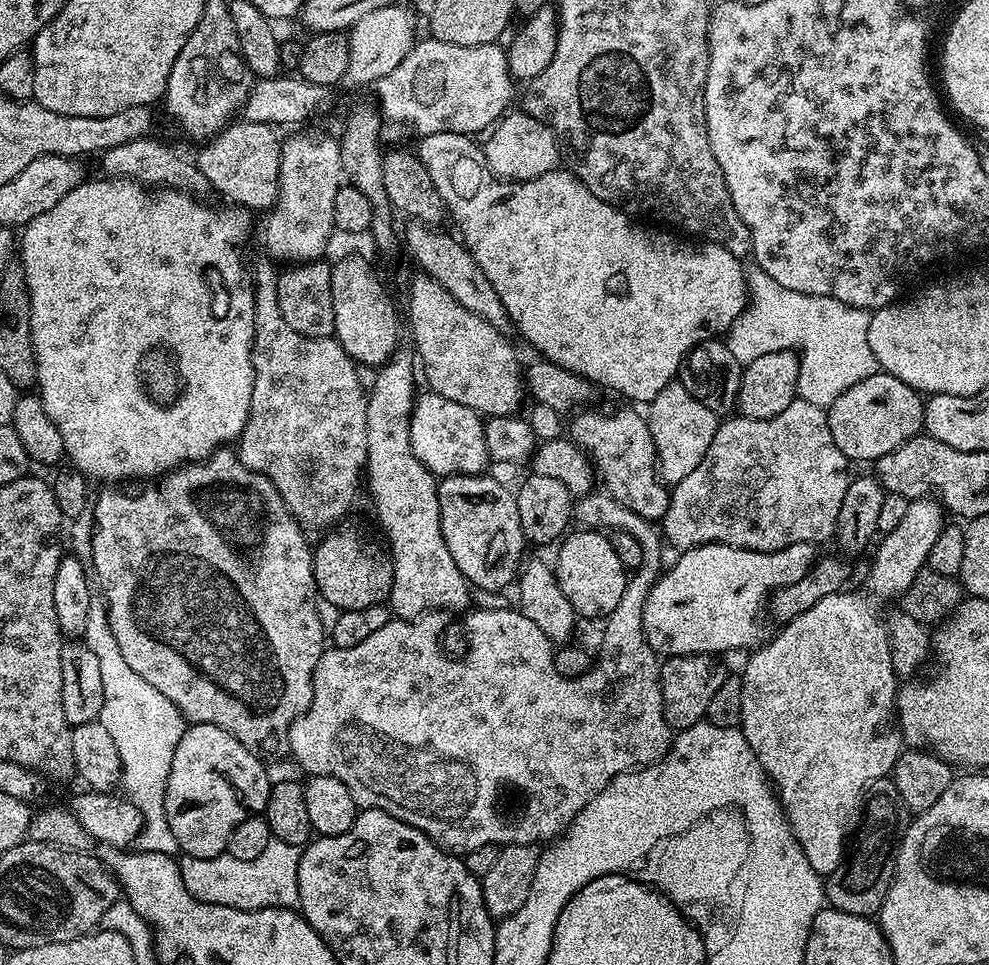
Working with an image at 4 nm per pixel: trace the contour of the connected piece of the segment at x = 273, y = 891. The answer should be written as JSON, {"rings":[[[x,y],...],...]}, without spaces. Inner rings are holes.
{"rings":[[[272,839],[258,854],[258,858],[250,858],[250,862],[242,862],[242,858],[230,855],[214,858],[194,858],[181,855],[178,863],[182,882],[186,882],[186,890],[194,898],[202,902],[210,902],[218,906],[230,906],[238,910],[258,910],[259,908],[290,908],[300,907],[298,894],[298,862],[301,849],[295,844],[287,844]]]}

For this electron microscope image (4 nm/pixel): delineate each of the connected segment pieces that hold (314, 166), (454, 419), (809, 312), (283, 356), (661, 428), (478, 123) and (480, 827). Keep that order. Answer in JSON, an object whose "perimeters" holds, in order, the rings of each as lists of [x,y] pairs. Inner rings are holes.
{"perimeters":[[[[300,132],[281,143],[280,193],[264,224],[264,248],[273,256],[273,261],[288,260],[284,262],[289,265],[306,264],[325,255],[323,252],[327,250],[336,228],[334,197],[344,179],[340,141],[335,135]]],[[[431,390],[417,395],[416,404],[412,408],[410,418],[410,442],[414,454],[420,462],[437,478],[446,476],[479,476],[489,467],[488,450],[486,448],[486,434],[484,433],[484,420],[480,413],[472,408],[462,406],[458,402],[450,402],[450,398],[442,398]]],[[[755,266],[747,269],[746,279],[748,305],[726,333],[730,354],[738,358],[740,365],[754,362],[754,358],[762,358],[762,354],[789,350],[812,352],[810,398],[817,406],[826,410],[840,397],[841,392],[847,390],[849,378],[876,364],[868,341],[869,313],[865,309],[849,308],[847,304],[829,296],[811,296],[798,290],[786,290],[786,286],[778,286],[778,282],[774,282],[774,278],[766,274],[766,270]],[[843,368],[846,375],[853,376],[840,376]]],[[[271,263],[268,264],[254,268],[254,394],[250,394],[250,414],[238,441],[238,455],[250,470],[270,478],[305,533],[323,533],[339,525],[336,523],[343,518],[344,511],[356,496],[356,487],[362,484],[362,473],[368,462],[368,397],[365,385],[360,385],[357,365],[337,340],[303,336],[286,322],[286,318],[282,318],[276,289],[278,272],[271,268]]],[[[679,382],[668,384],[654,399],[647,401],[646,419],[648,429],[654,438],[656,447],[656,467],[658,475],[665,485],[675,486],[702,462],[706,450],[710,450],[710,442],[714,442],[717,413],[712,412],[686,386]]],[[[428,36],[419,39],[410,53],[398,64],[397,69],[374,85],[378,96],[378,108],[388,121],[394,120],[412,126],[423,137],[438,133],[462,133],[477,135],[493,127],[502,115],[511,107],[512,87],[514,81],[509,73],[507,51],[499,44],[458,46],[448,44]]],[[[633,575],[628,582],[628,588],[622,594],[622,598],[618,601],[618,606],[614,606],[614,610],[608,617],[604,628],[604,649],[600,652],[600,658],[593,663],[588,672],[582,674],[579,679],[571,680],[558,674],[555,669],[554,645],[551,640],[546,638],[546,634],[542,634],[542,630],[538,630],[538,626],[534,626],[534,622],[530,622],[530,618],[526,618],[524,613],[512,608],[476,608],[465,611],[463,614],[456,614],[452,620],[452,656],[448,653],[448,648],[444,645],[444,635],[448,632],[448,616],[449,613],[444,610],[433,610],[424,612],[418,618],[390,618],[386,622],[386,626],[382,626],[382,630],[374,630],[374,634],[370,634],[370,638],[358,642],[358,646],[350,646],[349,648],[338,648],[335,646],[325,647],[323,654],[318,658],[318,666],[312,672],[312,701],[308,707],[308,711],[296,719],[291,726],[288,727],[288,743],[287,751],[290,753],[291,759],[298,764],[304,774],[308,776],[333,776],[342,782],[342,786],[346,786],[346,790],[350,790],[350,794],[356,799],[357,805],[361,809],[377,808],[386,814],[390,814],[394,818],[398,818],[402,822],[406,822],[410,826],[414,826],[418,830],[422,830],[430,839],[435,840],[441,848],[451,850],[456,854],[465,854],[464,852],[472,852],[475,848],[488,848],[491,844],[495,846],[503,846],[505,844],[535,844],[539,845],[540,840],[543,842],[552,842],[564,835],[572,825],[572,820],[583,808],[609,784],[614,777],[621,776],[624,772],[635,772],[641,768],[648,768],[651,764],[656,764],[668,753],[674,739],[674,730],[666,722],[664,717],[664,703],[662,702],[662,686],[660,685],[660,665],[661,657],[648,645],[648,639],[644,633],[644,597],[647,596],[650,584],[644,581],[642,577]]]]}

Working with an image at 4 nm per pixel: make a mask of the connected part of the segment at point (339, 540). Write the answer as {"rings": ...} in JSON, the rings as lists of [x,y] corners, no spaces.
{"rings":[[[340,530],[329,531],[323,537],[325,540],[315,545],[312,553],[319,599],[333,604],[340,612],[366,610],[366,606],[384,604],[391,597],[394,582],[392,558],[385,545],[360,532],[336,531]]]}

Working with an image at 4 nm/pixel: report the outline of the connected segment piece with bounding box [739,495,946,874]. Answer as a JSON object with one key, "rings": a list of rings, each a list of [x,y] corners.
{"rings":[[[931,495],[909,500],[903,506],[900,521],[876,548],[864,588],[857,592],[841,590],[814,602],[810,610],[788,621],[776,637],[773,635],[755,649],[742,671],[744,693],[739,729],[772,781],[780,805],[784,807],[784,816],[806,854],[806,862],[821,874],[832,872],[840,865],[862,797],[873,784],[891,773],[902,751],[902,740],[897,733],[896,737],[892,732],[880,732],[891,716],[893,719],[898,691],[888,625],[882,612],[880,616],[880,607],[887,600],[895,601],[914,582],[916,572],[927,565],[930,546],[934,546],[946,523],[944,505]]]}

